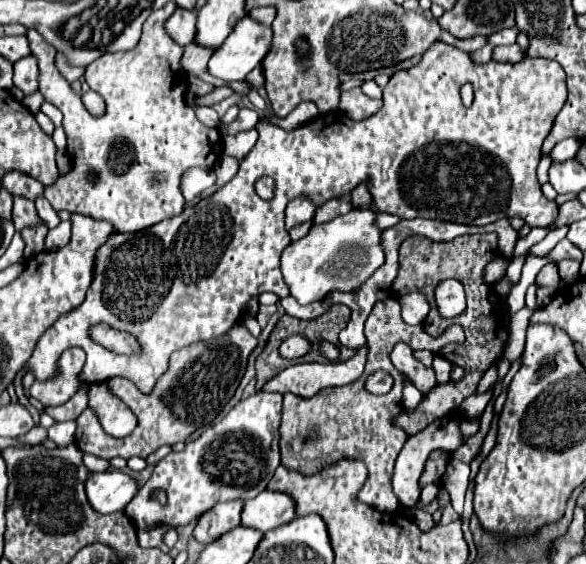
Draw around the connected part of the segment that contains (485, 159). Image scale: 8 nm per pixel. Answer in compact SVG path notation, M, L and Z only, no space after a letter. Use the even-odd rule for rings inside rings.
M436 42L420 60L420 64L412 66L410 70L400 70L396 72L388 86L383 89L383 106L370 118L366 120L360 120L360 122L354 122L350 120L344 112L336 110L336 112L328 112L328 114L320 114L316 118L312 118L310 122L302 124L300 128L296 130L282 130L274 124L266 124L266 122L260 122L256 126L260 138L256 142L256 146L248 152L248 156L240 162L240 170L238 174L228 182L224 184L220 190L216 190L212 196L208 196L206 200L200 200L196 206L186 206L184 212L180 216L174 216L174 218L168 218L152 228L146 228L144 232L134 232L134 234L116 234L112 236L112 240L108 240L108 244L104 244L104 248L100 248L100 252L96 254L96 264L98 268L94 268L94 280L88 288L88 296L86 300L80 304L80 308L74 308L72 312L60 316L60 320L56 320L56 324L52 328L48 328L48 332L44 332L44 336L38 340L36 344L36 352L32 354L32 358L26 362L28 364L28 370L36 374L36 380L46 380L46 378L52 378L56 374L56 362L60 358L60 354L68 348L68 346L80 346L84 352L86 352L86 364L80 372L80 380L86 382L86 384L98 384L98 382L106 382L108 378L112 376L124 376L128 380L132 380L136 384L136 378L138 378L138 390L144 392L144 394L150 394L154 390L154 384L158 382L158 378L168 370L168 358L174 350L180 350L180 348L186 348L194 342L208 342L208 340L214 340L214 338L220 338L224 336L232 326L236 326L242 316L244 316L244 310L246 310L246 304L250 298L262 294L262 292L274 292L276 296L284 298L290 294L284 278L282 278L282 272L280 272L280 254L282 250L290 244L290 236L288 236L288 230L284 226L284 208L288 206L288 202L296 196L312 196L312 200L316 200L316 204L324 204L326 200L330 198L338 198L342 194L348 194L352 192L360 182L368 182L370 186L370 194L372 194L372 200L374 204L380 208L380 212L388 212L388 214L396 214L400 218L438 218L438 220L446 220L446 222L458 222L458 224L468 224L468 226L486 226L490 222L496 222L498 218L514 218L520 217L530 228L548 228L552 227L556 217L559 213L559 206L555 201L546 200L542 190L540 190L540 184L536 180L536 168L538 168L538 162L540 162L540 148L542 148L542 142L544 142L544 136L548 136L550 128L552 128L552 122L556 118L556 114L560 112L560 108L564 106L566 102L566 74L562 70L562 66L556 62L556 60L548 60L548 58L524 58L520 64L498 64L498 62L488 62L488 64L476 64L468 54L464 52L458 52L456 48L452 46L446 46L442 42ZM466 82L472 82L472 88L474 88L474 102L472 106L464 106L460 102L460 88L466 84ZM260 176L272 176L276 180L276 196L272 200L262 200L256 192L254 192L254 182L260 178ZM96 322L108 322L110 326L118 328L118 330L126 330L130 334L134 334L136 338L140 338L140 344L142 344L142 354L140 356L118 356L118 354L112 354L110 350L98 346L96 342L92 342L88 338L88 328Z

